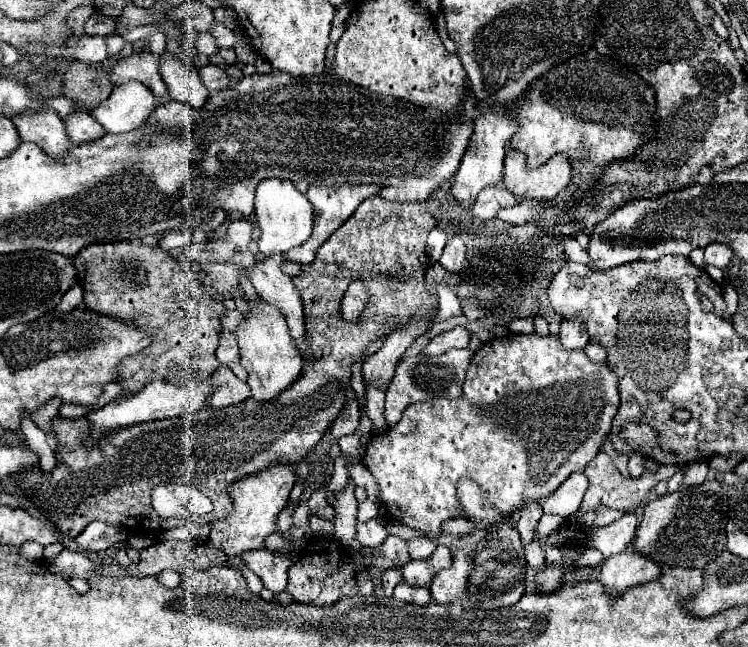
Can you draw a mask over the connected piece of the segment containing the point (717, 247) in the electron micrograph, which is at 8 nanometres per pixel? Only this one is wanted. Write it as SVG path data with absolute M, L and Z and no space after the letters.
M712 242L710 246L704 248L704 264L710 264L710 266L716 266L716 268L722 268L726 270L726 266L730 264L732 260L732 250L726 248L724 244L718 244L718 242Z

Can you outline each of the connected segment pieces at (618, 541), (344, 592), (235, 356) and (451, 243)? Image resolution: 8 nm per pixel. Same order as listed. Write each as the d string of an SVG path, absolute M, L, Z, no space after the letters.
M624 514L620 520L604 526L604 528L590 528L586 530L586 546L598 548L604 558L610 558L612 554L622 552L636 534L636 514Z
M316 536L298 556L298 562L288 570L288 586L286 592L300 604L314 604L314 606L332 606L334 602L358 594L356 570L346 566L346 558L350 558L350 550L336 542L334 538Z
M223 331L222 337L220 338L220 346L216 350L216 356L218 356L220 364L231 364L239 361L239 348L236 338L232 333Z
M448 236L448 242L444 246L444 254L440 258L440 264L448 272L460 272L462 264L466 260L466 246L460 236Z

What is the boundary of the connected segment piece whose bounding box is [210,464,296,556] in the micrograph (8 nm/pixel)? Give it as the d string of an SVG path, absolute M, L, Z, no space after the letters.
M274 464L266 470L260 470L256 476L240 478L238 484L226 490L232 500L232 514L226 518L210 522L210 540L214 546L224 550L228 556L240 556L248 550L258 550L264 544L264 538L276 530L276 516L288 504L290 490L296 482L294 464Z

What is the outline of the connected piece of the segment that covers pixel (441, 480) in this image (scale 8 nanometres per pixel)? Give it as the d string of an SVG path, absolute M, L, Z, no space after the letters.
M508 334L508 336L492 338L492 340L484 342L482 348L474 354L474 358L470 362L470 368L468 368L468 374L466 374L466 380L464 380L462 388L464 388L464 392L456 400L436 398L436 400L430 400L430 402L418 402L418 404L406 406L406 410L402 412L402 418L400 418L398 424L394 424L388 430L372 436L372 440L368 442L368 448L366 448L366 456L364 456L364 464L374 474L376 482L380 484L380 500L382 500L382 506L386 506L386 510L388 510L386 522L404 524L404 526L410 526L414 530L422 530L432 540L440 536L442 522L446 522L448 518L462 516L460 502L456 498L456 482L462 476L468 476L476 484L480 484L488 492L488 498L494 506L498 506L502 512L512 514L514 510L520 510L530 500L542 500L542 498L550 496L572 472L582 472L586 468L586 464L602 450L602 444L604 444L604 440L608 438L608 432L610 432L610 422L612 422L614 414L618 412L618 406L620 406L618 378L614 378L614 372L610 370L608 362L602 362L602 364L600 362L590 362L590 358L586 358L584 350L566 350L558 342L556 336Z

